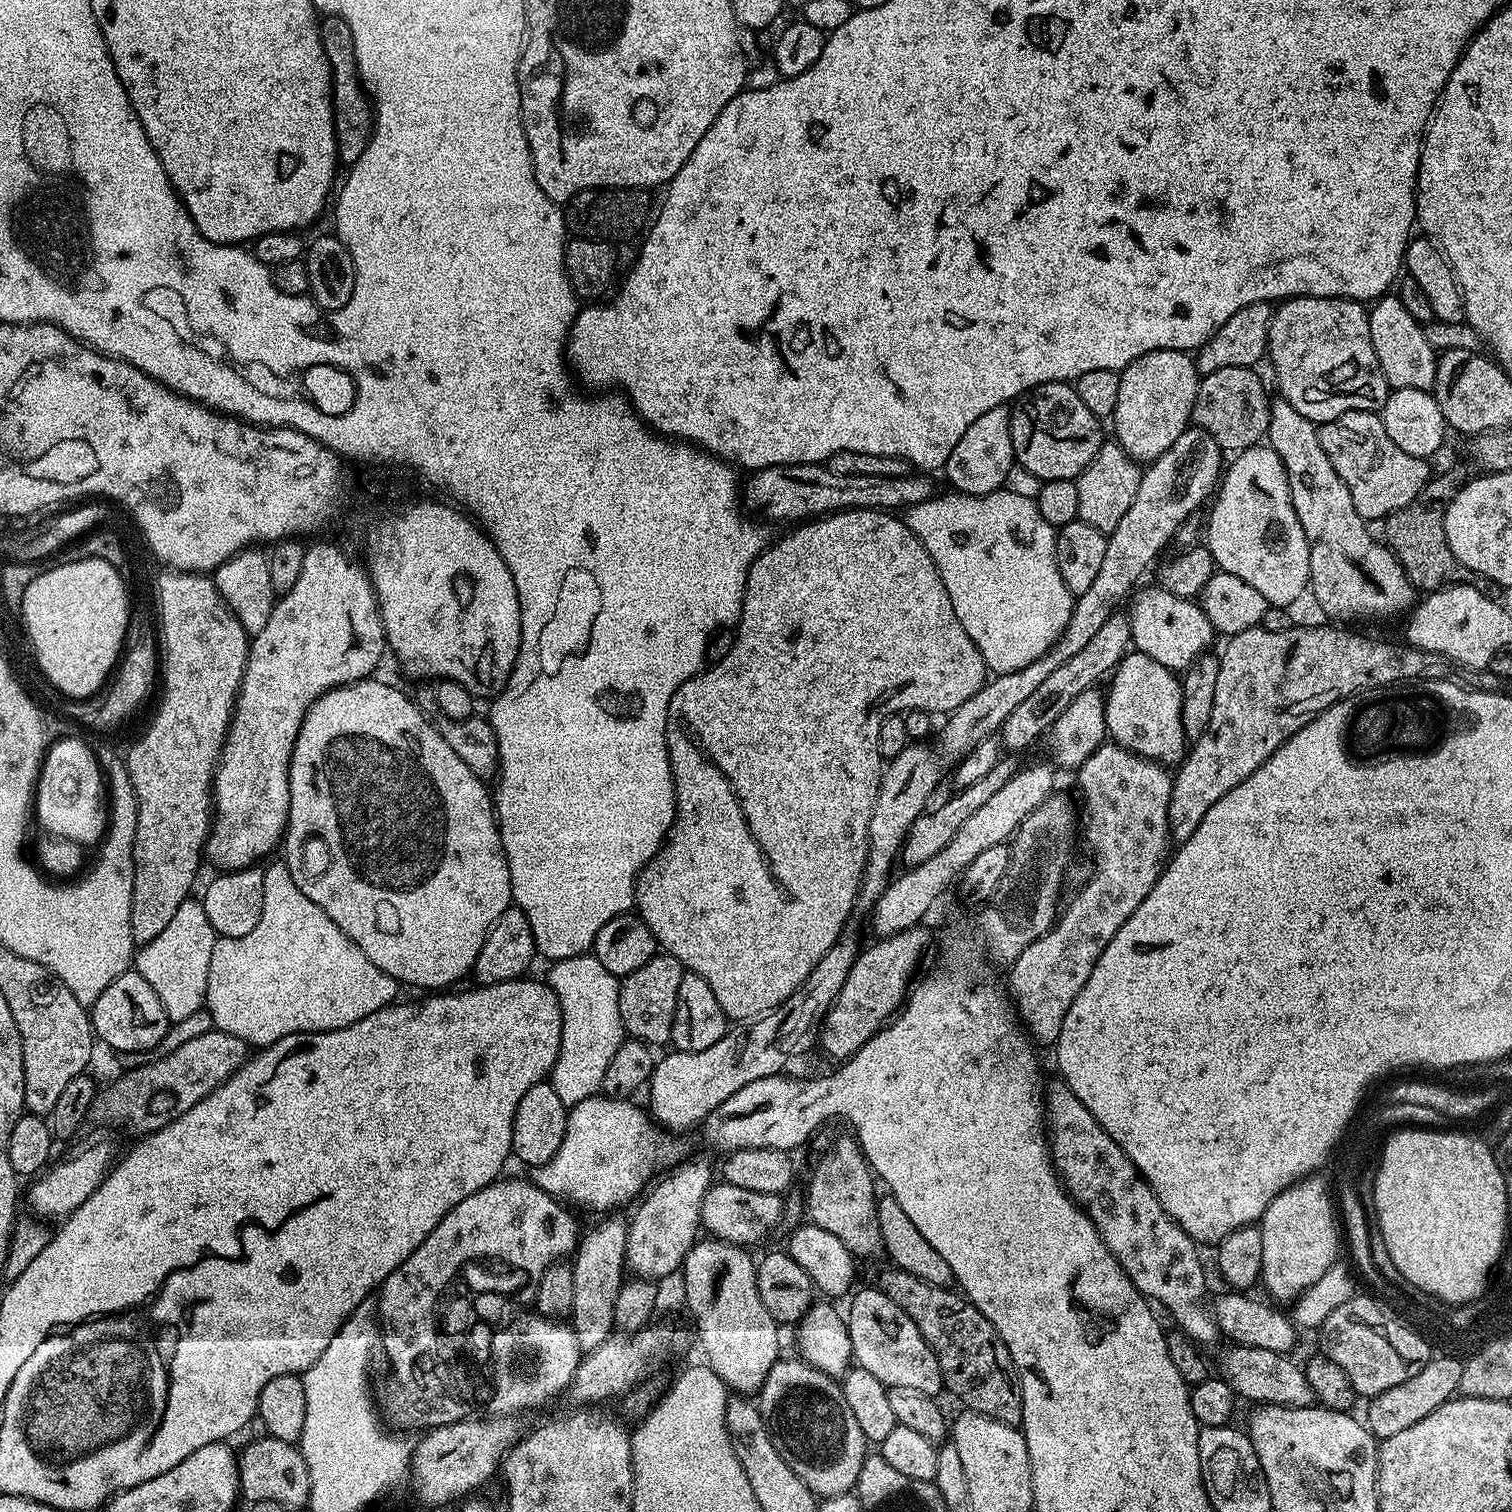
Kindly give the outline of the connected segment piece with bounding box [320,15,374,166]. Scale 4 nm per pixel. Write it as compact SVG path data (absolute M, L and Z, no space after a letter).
M325 15L320 20L320 37L322 50L326 50L326 58L332 71L332 117L336 135L336 158L341 165L351 166L358 162L358 158L362 158L362 150L366 150L368 145L368 138L374 127L374 108L360 83L360 77L356 75L350 26L346 26L341 16Z

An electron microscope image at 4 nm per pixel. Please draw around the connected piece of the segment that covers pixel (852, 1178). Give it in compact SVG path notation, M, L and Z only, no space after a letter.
M847 1135L838 1137L813 1166L808 1176L808 1189L802 1192L806 1216L811 1223L822 1226L822 1230L836 1235L853 1256L881 1255L884 1243L876 1209L878 1184L855 1135Z

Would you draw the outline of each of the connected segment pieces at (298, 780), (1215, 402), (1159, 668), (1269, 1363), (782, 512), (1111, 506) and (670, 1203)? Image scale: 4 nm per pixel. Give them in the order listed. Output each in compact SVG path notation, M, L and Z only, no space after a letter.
M369 678L367 680L358 680L355 684L344 684L341 688L330 690L326 694L322 694L310 706L310 710L306 714L306 718L302 722L302 726L298 730L298 738L294 742L294 750L290 758L290 766L288 767L288 781L290 782L290 806L288 807L288 826L282 837L282 849L284 848L283 863L288 865L290 870L290 878L294 878L294 883L298 886L298 890L302 890L302 894L306 894L306 898L310 898L310 902L314 902L314 906L318 906L323 910L334 923L342 930L342 934L346 934L346 938L350 938L362 950L362 954L366 954L366 958L370 958L370 962L374 962L374 966L378 966L378 970L382 970L388 976L393 976L401 985L413 984L416 988L428 988L424 990L444 990L455 980L460 980L464 975L471 973L476 966L476 959L482 950L482 946L488 937L488 931L494 926L494 922L498 922L498 918L513 903L512 887L510 886L510 870L506 862L506 854L502 846L502 838L498 821L494 811L494 800L490 795L490 788L487 788L485 781L474 774L474 770L470 770L470 766L466 766L466 762L462 762L462 758L458 758L458 754L454 754L454 750L450 750L450 746L446 742L446 738L442 738L442 734L436 729L435 723L420 713L420 708L407 696L404 692L399 692L392 684L383 684L377 678Z
M1222 366L1222 370L1201 375L1198 394L1194 398L1192 424L1206 430L1225 453L1239 454L1259 445L1267 437L1272 400L1255 367Z
M1132 650L1111 673L1112 685L1106 688L1104 717L1107 735L1115 743L1165 766L1176 766L1186 755L1186 737L1182 730L1182 683L1172 669L1154 662L1146 654Z
M1228 1346L1220 1360L1219 1375L1236 1392L1241 1401L1253 1400L1253 1405L1277 1404L1287 1408L1306 1408L1313 1403L1310 1382L1306 1382L1303 1367L1292 1361L1291 1355L1274 1350L1258 1350L1258 1346Z
M823 463L819 464L779 464L777 468L761 468L759 470L753 471L752 476L747 481L746 479L742 484L742 504L745 509L748 508L755 514L757 517L765 516L768 520L796 520L792 522L804 522L809 518L819 518L821 516L827 516L834 512L843 512L850 508L878 508L881 510L900 510L896 508L901 508L901 510L907 510L913 508L915 504L921 504L927 500L933 499L937 495L938 489L932 485L933 477L928 474L912 474L916 476L911 476L911 474L905 474L902 476L878 476L874 474L834 474L829 470Z
M1104 443L1094 462L1090 462L1084 473L1075 479L1078 486L1078 519L1094 526L1094 530L1099 532L1112 532L1114 526L1118 526L1119 520L1122 519L1122 514L1130 510L1130 502L1134 502L1141 471L1141 465L1132 460L1130 454L1126 454L1121 444Z
M688 1160L685 1164L679 1164L660 1178L665 1180L657 1179L651 1185L650 1191L643 1197L644 1202L635 1205L636 1213L632 1220L627 1221L624 1263L633 1277L660 1282L663 1276L671 1272L679 1273L686 1254L701 1235L702 1198L706 1198L706 1190L714 1183L712 1164L708 1160Z

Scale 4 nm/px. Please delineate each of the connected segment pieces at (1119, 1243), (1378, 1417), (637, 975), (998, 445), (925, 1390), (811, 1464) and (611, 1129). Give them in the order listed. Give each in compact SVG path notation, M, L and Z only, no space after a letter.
M1060 1078L1046 1088L1046 1131L1052 1164L1064 1187L1094 1222L1102 1242L1126 1270L1130 1282L1149 1301L1160 1303L1176 1319L1175 1327L1197 1345L1222 1340L1210 1296L1208 1300L1201 1249L1164 1209L1122 1146L1102 1130L1094 1114Z
M1441 1354L1433 1355L1414 1378L1406 1378L1406 1382L1399 1386L1390 1386L1390 1390L1382 1390L1382 1394L1371 1397L1368 1404L1368 1420L1366 1427L1377 1441L1386 1438L1394 1438L1402 1430L1416 1425L1426 1414L1434 1414L1438 1406L1442 1406L1447 1400L1453 1399L1459 1393L1462 1382L1463 1363L1457 1357Z
M658 954L650 958L646 966L638 966L638 970L619 981L618 1008L624 1031L629 1037L641 1040L649 1046L667 1045L671 1041L674 1006L678 1006L678 985L681 984L685 971L678 958Z
M994 406L977 418L970 430L962 434L958 446L950 450L950 458L944 464L943 475L948 475L948 480L953 484L957 493L965 496L985 496L991 492L999 492L1005 487L1007 474L1016 464L1014 442L1011 438L1011 411L1005 406Z
M879 1287L855 1292L851 1293L852 1305L846 1311L853 1361L862 1370L870 1370L870 1374L889 1389L910 1386L913 1390L922 1390L922 1394L927 1396L936 1396L944 1388L942 1370L934 1350L926 1338L922 1338L910 1314L906 1314L906 1310L902 1310L902 1306L894 1303Z
M781 1358L770 1366L770 1374L766 1374L766 1382L762 1382L758 1393L758 1407L762 1414L762 1422L782 1458L806 1482L806 1486L818 1498L842 1496L851 1493L856 1486L860 1464L870 1452L868 1440L858 1427L854 1414L850 1414L850 1406L846 1406L846 1398L840 1389L840 1380L822 1374L799 1358L787 1360Z
M597 1094L571 1105L568 1108L566 1134L562 1136L562 1146L558 1146L558 1154L554 1154L550 1162L531 1169L532 1183L557 1200L567 1202L573 1209L589 1208L592 1212L604 1212L607 1208L622 1204L631 1205L653 1183L657 1174L671 1169L674 1164L671 1140L673 1137L657 1124L643 1107L640 1109L638 1105L631 1104L632 1102L628 1098Z

